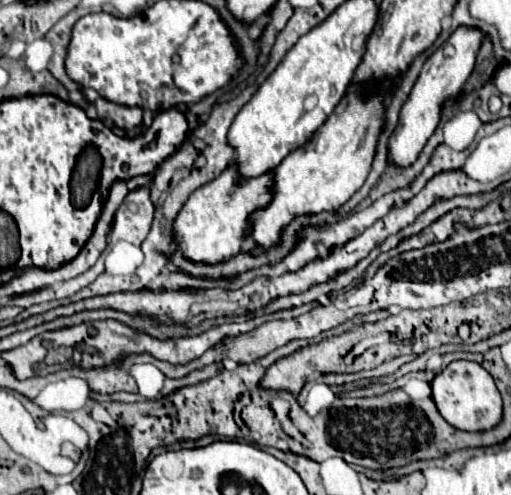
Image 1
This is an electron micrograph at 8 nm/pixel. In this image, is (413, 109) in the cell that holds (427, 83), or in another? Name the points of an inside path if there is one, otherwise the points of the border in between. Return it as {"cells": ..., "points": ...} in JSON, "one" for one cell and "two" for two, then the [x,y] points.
{"cells":"one","points":[[424,96]]}

